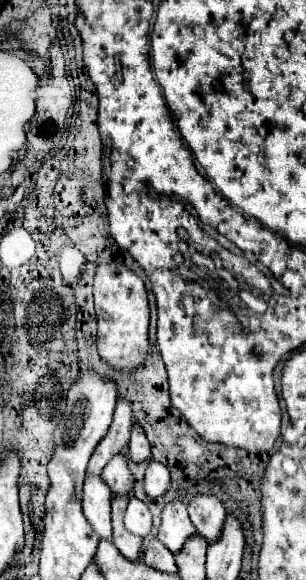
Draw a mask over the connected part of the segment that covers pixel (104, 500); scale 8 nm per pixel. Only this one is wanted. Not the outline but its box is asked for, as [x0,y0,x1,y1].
[82,475,112,539]

